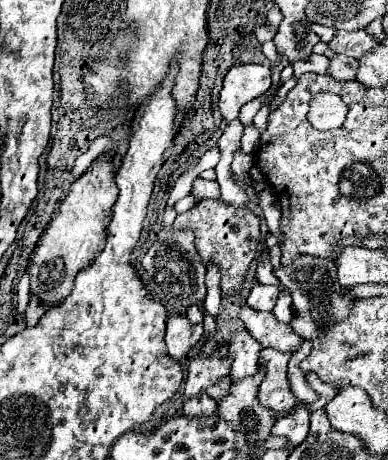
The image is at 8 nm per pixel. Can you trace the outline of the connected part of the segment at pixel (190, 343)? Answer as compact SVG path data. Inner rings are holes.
M171 314L167 318L165 346L171 358L183 360L187 352L201 340L201 336L203 336L203 326L191 324L185 314Z

